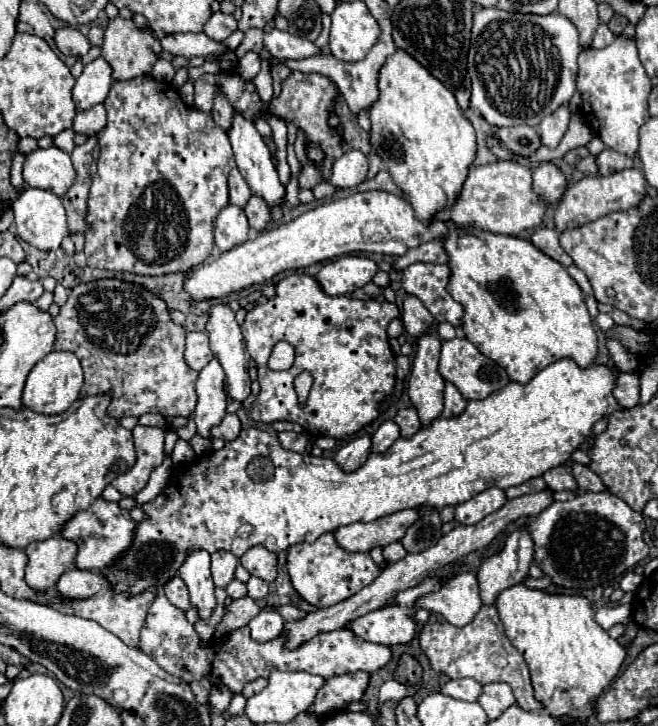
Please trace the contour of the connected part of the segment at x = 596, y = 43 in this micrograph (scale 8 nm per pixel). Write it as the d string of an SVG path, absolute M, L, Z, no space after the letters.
M599 25L599 29L597 29L597 33L595 33L595 39L593 39L591 47L603 49L603 47L607 47L607 45L613 43L613 41L615 41L615 35L609 31L609 27L607 27L607 25Z

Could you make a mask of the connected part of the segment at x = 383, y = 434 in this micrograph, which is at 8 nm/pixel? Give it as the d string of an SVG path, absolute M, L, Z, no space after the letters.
M385 421L371 439L373 439L371 451L387 451L399 439L399 427L393 421Z

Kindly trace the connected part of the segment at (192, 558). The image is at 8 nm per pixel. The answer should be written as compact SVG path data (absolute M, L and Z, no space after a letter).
M191 551L179 569L181 579L189 587L191 605L199 609L201 619L209 619L215 609L215 585L209 569L211 557L207 551Z

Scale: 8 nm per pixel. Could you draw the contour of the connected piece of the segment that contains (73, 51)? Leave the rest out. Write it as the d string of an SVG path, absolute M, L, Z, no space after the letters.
M61 27L55 31L55 45L63 55L73 55L73 57L85 57L87 51L91 49L89 39L75 27Z

